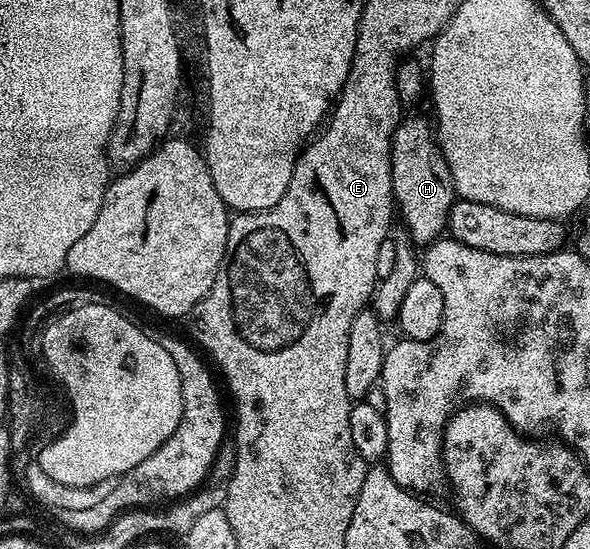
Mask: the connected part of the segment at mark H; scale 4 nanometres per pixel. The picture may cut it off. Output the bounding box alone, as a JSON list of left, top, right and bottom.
[391,117,457,244]

